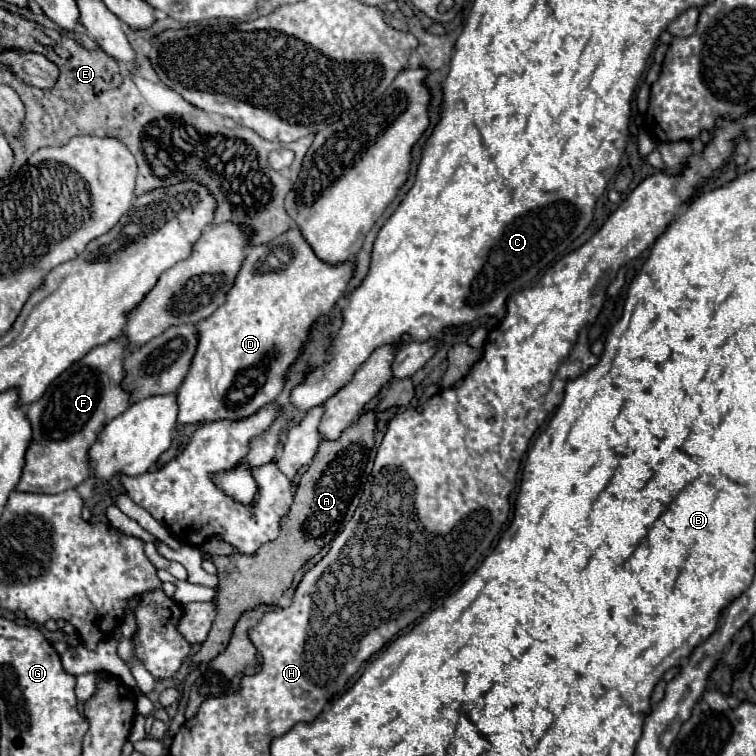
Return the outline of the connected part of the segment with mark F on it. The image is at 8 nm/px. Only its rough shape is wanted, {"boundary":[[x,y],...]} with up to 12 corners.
{"boundary":[[122,337],[88,351],[28,407],[18,491],[62,493],[124,413]]}

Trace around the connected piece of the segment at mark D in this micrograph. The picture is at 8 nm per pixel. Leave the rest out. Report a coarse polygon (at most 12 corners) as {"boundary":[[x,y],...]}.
{"boundary":[[298,227],[198,323],[178,423],[272,403],[354,261]]}

